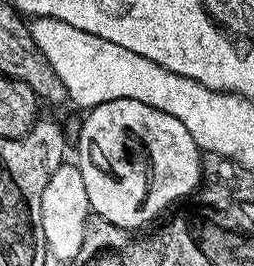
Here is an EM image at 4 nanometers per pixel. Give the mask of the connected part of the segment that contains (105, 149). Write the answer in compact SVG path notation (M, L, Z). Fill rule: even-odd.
M123 96L116 98L116 102L104 102L90 108L87 113L82 120L82 129L78 132L76 163L84 178L84 190L88 190L88 202L93 215L121 228L142 230L153 225L165 208L173 209L179 202L197 193L198 185L202 183L204 153L194 136L188 134L188 126L181 124L180 118L172 118L172 114L156 110L156 106Z

